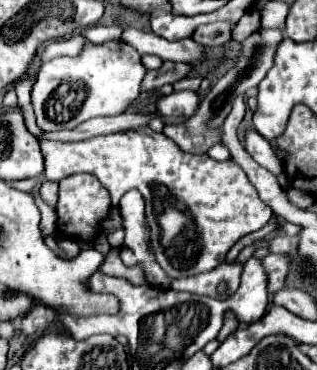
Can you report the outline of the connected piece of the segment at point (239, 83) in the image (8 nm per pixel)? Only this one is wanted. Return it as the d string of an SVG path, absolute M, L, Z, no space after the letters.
M257 31L255 35L245 39L241 43L241 57L237 59L235 67L231 67L227 71L227 75L223 79L219 79L209 89L205 99L201 101L201 113L197 111L183 125L169 125L169 127L165 127L163 135L169 137L171 141L175 141L179 145L179 149L183 149L185 153L205 153L211 145L219 143L219 127L225 121L227 113L231 111L231 103L233 103L235 95L243 95L247 89L259 85L259 81L265 77L265 73L273 65L273 55L275 55L277 43L281 39L283 39L281 31Z

